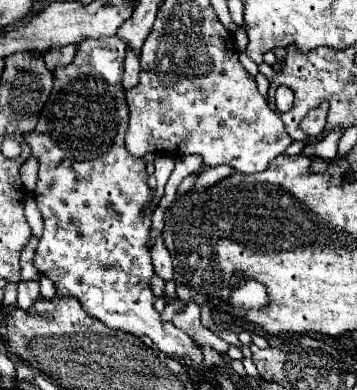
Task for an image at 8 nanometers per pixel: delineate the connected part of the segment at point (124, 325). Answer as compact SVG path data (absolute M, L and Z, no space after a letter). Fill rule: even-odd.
M103 37L99 41L83 41L77 45L77 55L71 65L57 67L53 73L53 91L43 107L37 127L27 133L25 141L39 159L39 177L35 187L35 201L45 221L43 237L35 251L35 267L49 277L57 287L57 297L75 297L83 309L103 321L109 329L147 335L167 355L191 357L193 367L201 369L203 355L199 347L181 329L163 329L159 313L153 307L155 295L151 291L151 255L147 251L147 237L151 227L151 211L141 215L141 209L151 201L147 187L147 171L143 159L133 157L125 147L125 131L129 111L121 89L125 45L119 37Z

